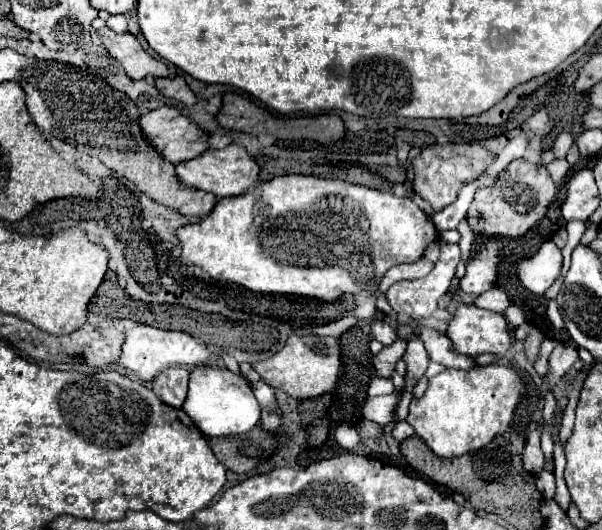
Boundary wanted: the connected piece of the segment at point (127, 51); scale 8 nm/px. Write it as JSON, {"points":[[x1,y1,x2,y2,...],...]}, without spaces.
{"points":[[100,28,98,30,100,34,100,40,102,44,108,48,110,56,116,58,126,74,134,80,140,80,144,78,146,74,152,74,156,78,160,76,168,76,168,66,164,62,158,62,156,58,152,58,142,46,140,42,136,40,136,36,132,36,130,32,122,32,122,34,116,34,114,30,110,28]]}

